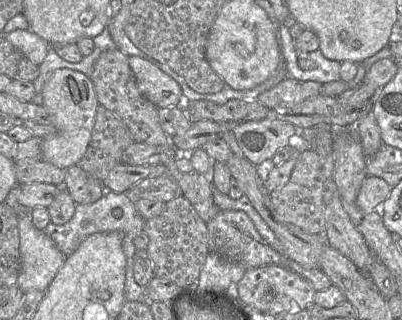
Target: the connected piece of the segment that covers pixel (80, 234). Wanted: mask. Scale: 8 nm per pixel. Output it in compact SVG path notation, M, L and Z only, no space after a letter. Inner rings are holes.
M105 191L103 196L93 203L76 204L74 214L67 223L56 225L50 222L43 231L52 239L66 257L72 254L78 248L79 244L89 235L100 232L122 232L122 249L126 257L125 301L146 302L145 290L135 281L133 274L133 257L136 252L133 240L143 229L145 221L136 211L134 202L129 198L127 193Z

